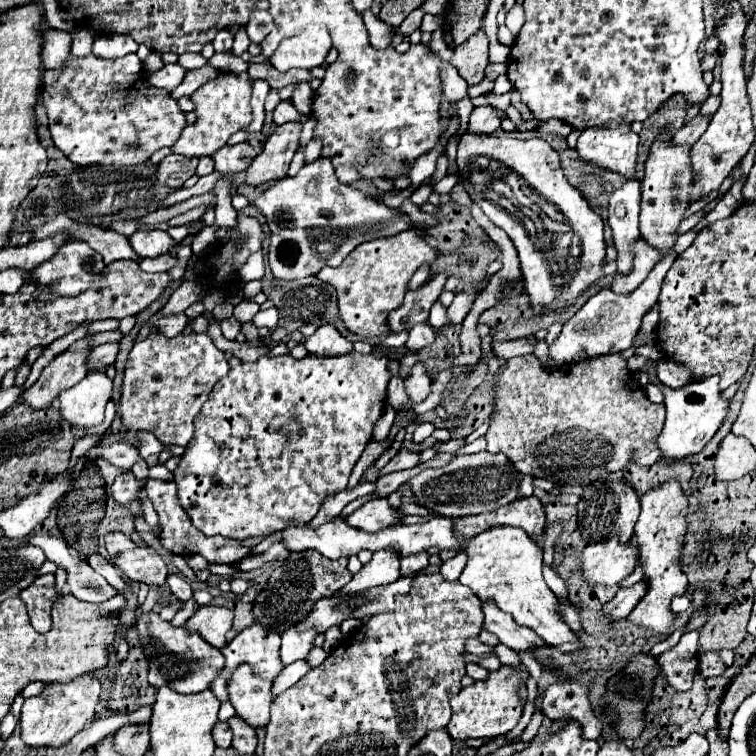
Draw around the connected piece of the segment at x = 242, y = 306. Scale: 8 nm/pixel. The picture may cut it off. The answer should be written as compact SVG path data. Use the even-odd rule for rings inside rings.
M243 299L239 305L235 305L235 319L239 323L247 323L255 317L255 313L259 311L259 305L255 301L249 301L249 299Z

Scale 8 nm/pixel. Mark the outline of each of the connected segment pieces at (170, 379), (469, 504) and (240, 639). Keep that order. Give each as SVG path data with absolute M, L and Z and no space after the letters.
M207 333L177 335L167 339L165 335L147 337L135 343L127 365L121 387L119 413L127 429L127 441L135 443L139 429L151 431L165 445L183 445L193 437L193 417L199 413L209 391L221 377L229 373L227 359L219 351Z
M481 451L477 455L459 455L439 469L427 469L409 479L419 505L445 517L465 517L495 511L519 497L521 473L503 455Z
M251 625L247 629L243 629L233 641L229 641L221 653L225 655L225 667L219 671L219 675L211 681L209 689L213 691L213 695L225 703L229 699L229 691L227 691L227 679L235 673L235 669L241 665L241 663L247 663L251 667L251 671L265 679L265 681L273 681L281 671L283 671L283 663L279 659L279 645L281 645L281 637L275 635L275 633L267 633L267 629L263 629L261 625Z

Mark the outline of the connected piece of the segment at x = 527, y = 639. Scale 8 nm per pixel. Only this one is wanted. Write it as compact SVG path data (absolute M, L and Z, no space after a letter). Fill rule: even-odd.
M483 601L483 629L493 633L499 643L511 647L513 651L531 651L533 647L543 645L545 641L539 639L539 635L523 625L517 625L511 615L503 613L495 601Z

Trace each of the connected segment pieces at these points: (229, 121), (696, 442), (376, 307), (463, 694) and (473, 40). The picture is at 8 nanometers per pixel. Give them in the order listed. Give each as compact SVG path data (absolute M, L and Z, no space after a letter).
M219 73L215 79L201 85L193 95L191 101L195 105L197 121L193 125L187 125L177 139L177 143L171 147L173 153L185 155L185 157L201 157L201 155L213 155L217 149L221 149L227 139L237 133L239 129L245 129L251 123L251 77L247 73L235 75L235 73Z
M647 359L645 361L645 367L641 369L649 383L657 385L665 397L665 407L667 407L667 419L665 419L665 425L663 425L663 431L659 433L657 437L657 447L659 451L663 453L661 459L673 463L673 461L685 461L693 455L697 455L707 443L709 439L717 433L719 425L723 423L723 417L727 415L727 405L729 401L721 399L721 391L719 391L719 377L709 377L709 379L703 379L703 381L695 381L695 383L689 383L689 385L683 385L679 389L671 389L667 385L663 385L659 379L657 379L657 365L659 361L655 359Z
M407 229L393 237L381 237L367 241L353 249L347 255L347 261L339 267L323 267L317 275L321 281L331 283L337 291L339 313L345 327L357 335L373 337L381 335L387 329L387 315L391 309L397 309L403 303L407 293L407 283L421 265L433 265L437 251L431 243L417 235L415 229Z
M523 663L517 667L501 665L497 671L489 671L489 677L485 681L475 681L471 687L463 687L451 699L453 715L447 725L449 735L453 739L467 739L467 737L491 739L511 731L523 715L519 689L521 685L527 683L527 679L529 679L529 671Z
M479 29L479 33L471 35L463 45L455 47L453 57L451 57L451 65L459 71L459 75L469 83L481 83L483 81L483 71L487 67L487 37L485 31Z

